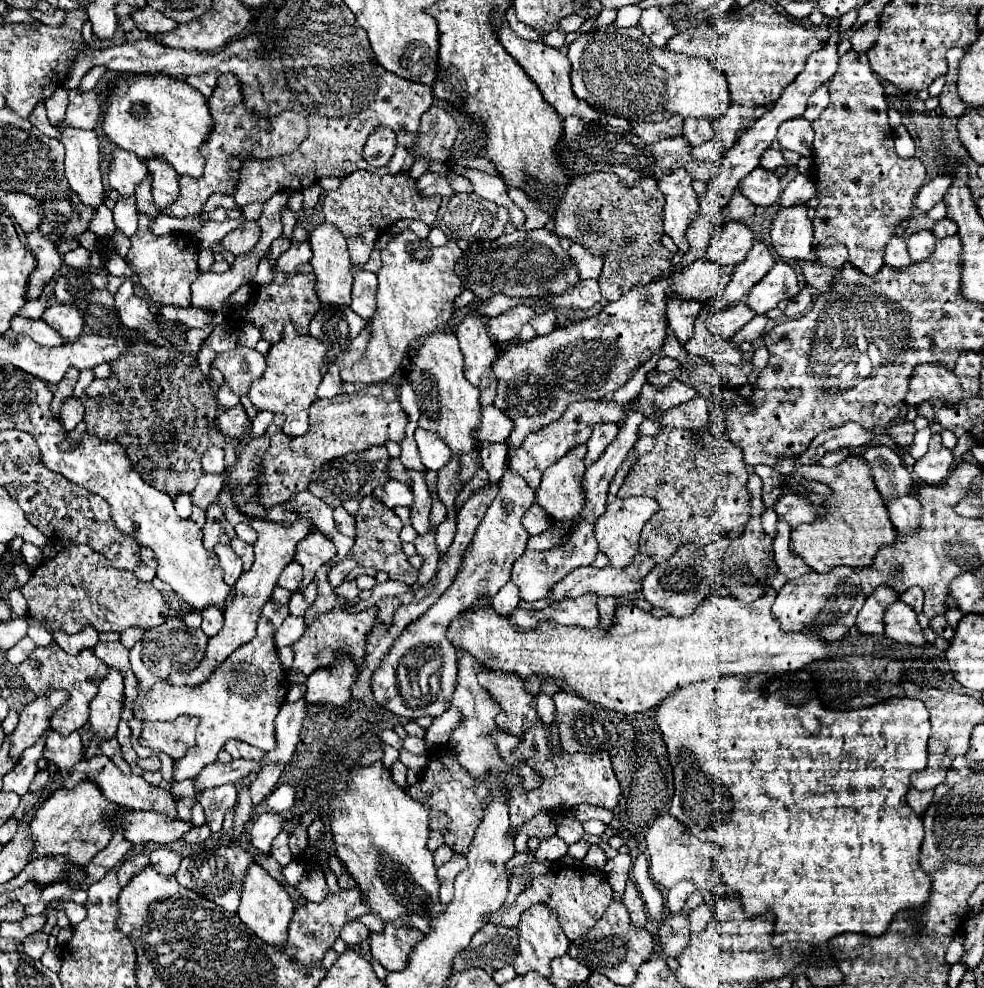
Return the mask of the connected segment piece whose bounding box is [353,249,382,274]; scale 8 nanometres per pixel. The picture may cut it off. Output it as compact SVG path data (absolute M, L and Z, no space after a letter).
M374 249L372 251L369 261L363 265L353 266L353 270L370 271L376 274L377 271L379 271L379 269L381 268L381 265L382 265L382 261L380 257L380 250Z

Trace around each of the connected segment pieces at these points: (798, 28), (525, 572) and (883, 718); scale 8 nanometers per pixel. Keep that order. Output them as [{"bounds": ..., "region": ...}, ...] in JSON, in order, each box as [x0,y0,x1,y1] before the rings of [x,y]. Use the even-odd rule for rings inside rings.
[{"bounds":[667,1,821,153],"region":[[[751,1],[747,7],[735,7],[717,23],[706,23],[703,27],[680,32],[667,43],[671,51],[709,59],[717,71],[725,73],[729,81],[731,103],[717,123],[713,123],[715,133],[721,139],[723,153],[727,153],[741,133],[749,129],[755,107],[773,105],[785,85],[789,85],[793,77],[801,73],[809,53],[819,45],[821,41],[813,37],[809,29],[761,1]]]},{"bounds":[511,517,597,601],"region":[[[589,517],[589,521],[583,521],[575,527],[571,539],[565,545],[559,545],[555,549],[549,551],[525,551],[511,569],[511,581],[519,587],[519,597],[525,601],[539,601],[545,597],[545,593],[549,593],[549,587],[553,587],[557,581],[561,581],[561,577],[565,577],[565,573],[569,573],[569,569],[575,567],[589,567],[595,561],[595,553],[597,553],[597,539],[595,539],[595,523],[597,517]]]},{"bounds":[653,669,931,947],"region":[[[799,669],[799,671],[787,671],[787,673],[774,676],[765,674],[755,674],[744,677],[723,676],[691,683],[691,685],[687,685],[687,689],[681,687],[681,689],[673,691],[667,699],[663,699],[661,705],[657,705],[657,709],[655,709],[655,713],[653,713],[653,721],[655,721],[655,725],[659,727],[661,735],[663,735],[663,741],[665,741],[669,753],[669,763],[671,763],[671,767],[677,767],[677,769],[673,769],[673,781],[675,781],[675,795],[673,795],[673,799],[675,799],[677,807],[671,807],[671,815],[677,817],[677,821],[683,823],[683,825],[685,825],[695,837],[699,837],[701,841],[711,841],[711,843],[715,843],[717,847],[723,845],[721,851],[719,851],[719,855],[717,855],[715,861],[713,861],[713,865],[715,865],[715,869],[717,869],[717,873],[719,873],[719,877],[721,877],[721,883],[723,883],[727,889],[733,889],[733,891],[737,891],[737,893],[741,895],[743,907],[745,907],[745,911],[747,911],[749,915],[757,915],[757,913],[763,913],[763,911],[767,911],[767,909],[771,909],[771,911],[775,913],[775,931],[773,931],[773,945],[775,945],[775,947],[781,947],[783,943],[789,943],[789,941],[805,941],[805,943],[809,943],[809,945],[823,945],[823,943],[827,943],[829,939],[833,939],[835,935],[839,935],[839,933],[843,933],[843,931],[855,931],[855,933],[865,933],[865,935],[881,935],[881,933],[887,931],[887,927],[889,927],[889,923],[891,923],[891,919],[895,917],[897,911],[903,911],[903,909],[919,909],[919,907],[923,907],[923,905],[927,903],[931,881],[929,881],[929,875],[919,869],[919,861],[917,861],[917,859],[919,859],[919,847],[921,847],[921,841],[923,841],[923,823],[921,823],[921,819],[915,815],[915,811],[913,811],[913,809],[909,807],[909,803],[907,803],[907,791],[909,791],[909,787],[911,787],[911,785],[909,785],[911,775],[921,773],[921,771],[925,771],[925,767],[927,767],[927,739],[929,739],[929,729],[931,729],[931,725],[929,725],[929,713],[927,713],[927,709],[925,709],[925,705],[923,705],[921,701],[917,701],[917,699],[907,699],[907,697],[893,697],[893,699],[881,701],[881,703],[871,705],[871,707],[861,707],[861,709],[847,709],[847,711],[827,709],[827,707],[821,703],[819,695],[809,689],[809,671]]]}]

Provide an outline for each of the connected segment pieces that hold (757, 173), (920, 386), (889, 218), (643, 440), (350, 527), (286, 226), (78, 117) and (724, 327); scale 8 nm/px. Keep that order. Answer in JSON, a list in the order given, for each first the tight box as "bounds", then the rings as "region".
[{"bounds":[741,167,781,207],"region":[[[763,167],[753,169],[745,179],[741,179],[741,189],[745,189],[745,197],[753,201],[755,205],[769,207],[779,201],[781,197],[781,183],[775,173],[769,173]]]},{"bounds":[905,365,961,407],"region":[[[919,365],[917,373],[913,373],[905,403],[917,407],[929,399],[943,399],[947,405],[957,405],[961,397],[961,383],[951,371],[941,365]]]},{"bounds":[813,51,925,275],"region":[[[847,51],[839,59],[839,69],[829,81],[829,95],[831,103],[821,113],[819,119],[813,121],[815,141],[813,141],[813,157],[817,171],[813,175],[817,187],[817,215],[813,217],[815,241],[825,241],[833,237],[833,241],[847,245],[849,261],[861,269],[865,275],[877,273],[883,267],[885,245],[895,235],[895,229],[901,221],[907,221],[915,209],[915,195],[919,193],[921,185],[925,183],[925,167],[921,159],[903,159],[897,155],[893,145],[893,133],[887,121],[887,97],[881,81],[873,75],[867,55],[857,51]]]},{"bounds":[633,435,655,459],"region":[[[643,435],[643,437],[639,437],[637,443],[635,443],[635,447],[633,447],[633,449],[635,449],[635,457],[641,459],[643,453],[647,453],[647,451],[653,449],[653,445],[655,445],[655,439],[653,439],[651,435]]]},{"bounds":[335,509,355,537],"region":[[[335,509],[335,527],[349,537],[355,537],[355,519],[351,513],[347,513],[345,509]]]},{"bounds":[281,207,297,239],"region":[[[287,207],[281,211],[281,219],[283,219],[283,233],[281,233],[281,237],[283,239],[291,239],[291,235],[293,235],[293,227],[297,225],[297,217],[295,217],[295,213],[291,213]]]},{"bounds":[65,89,105,129],"region":[[[69,89],[69,107],[65,115],[65,125],[79,127],[79,129],[93,129],[101,117],[105,105],[103,93]]]},{"bounds":[707,303,755,339],"region":[[[737,303],[737,305],[731,305],[731,307],[715,313],[711,319],[707,319],[707,327],[713,335],[723,337],[723,339],[731,339],[753,317],[755,317],[755,313],[753,313],[753,309],[749,309],[749,305]]]}]

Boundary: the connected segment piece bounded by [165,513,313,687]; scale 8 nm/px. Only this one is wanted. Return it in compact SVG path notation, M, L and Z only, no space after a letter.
M295 513L295 515L297 515L297 519L289 527L279 527L279 523L263 519L263 517L253 517L251 519L251 527L259 535L257 543L253 545L255 561L253 561L253 567L247 573L243 573L239 577L237 585L235 585L237 597L233 597L233 601L229 601L229 609L225 609L225 613L223 613L225 615L225 625L223 625L223 629L217 635L209 637L209 643L207 643L207 649L205 649L205 657L199 663L199 667L189 671L189 673L171 673L165 679L169 685L185 685L185 687L193 685L193 687L197 687L197 685L209 681L211 673L229 657L229 653L237 651L241 645L249 643L255 637L255 625L257 625L261 607L271 597L271 591L277 585L277 579L279 579L281 571L285 569L285 565L293 561L293 553L295 553L297 541L301 541L309 533L309 529L313 527L311 519L303 517L301 513Z

